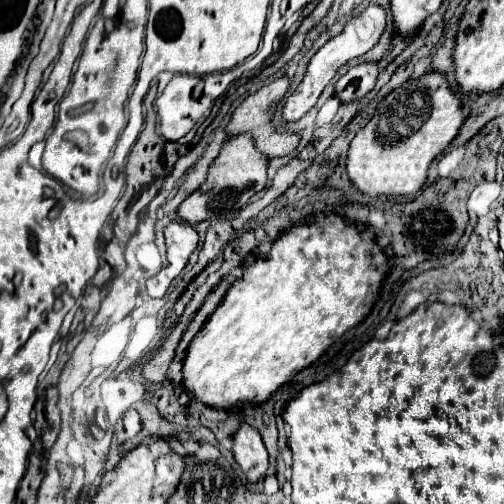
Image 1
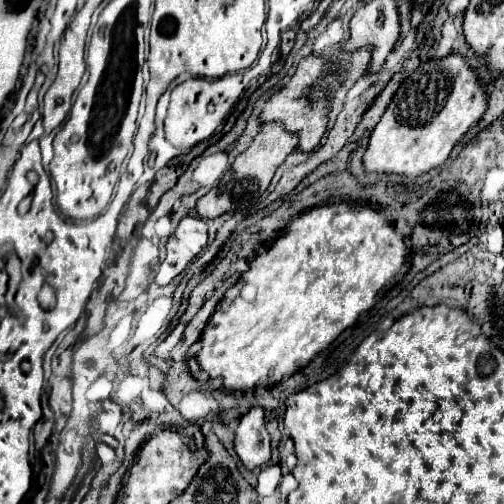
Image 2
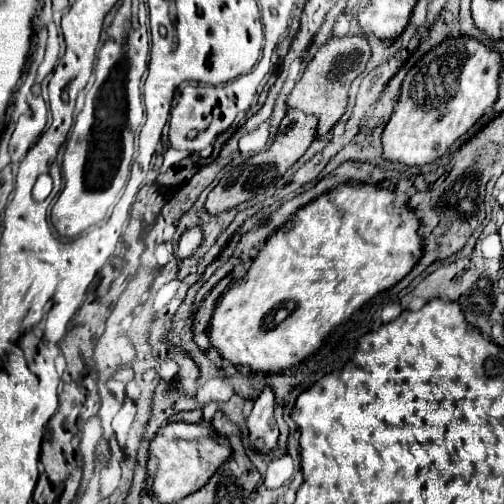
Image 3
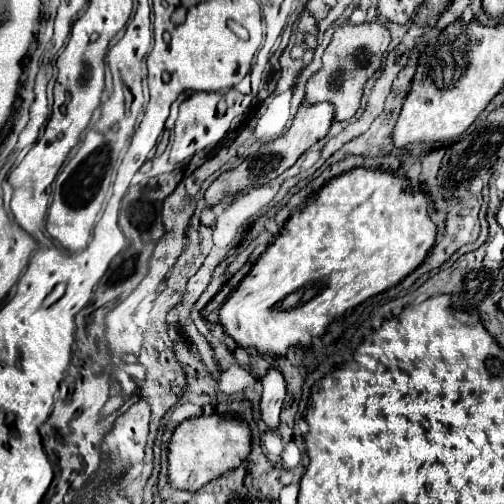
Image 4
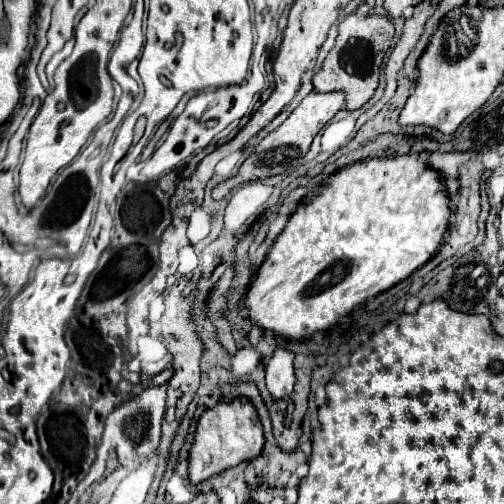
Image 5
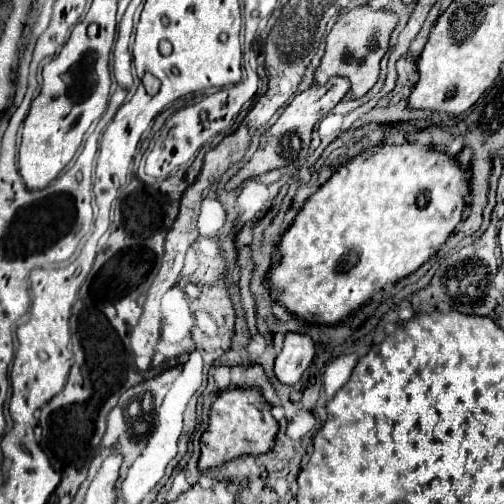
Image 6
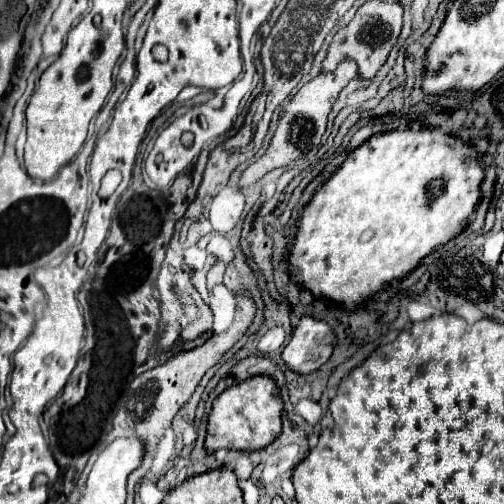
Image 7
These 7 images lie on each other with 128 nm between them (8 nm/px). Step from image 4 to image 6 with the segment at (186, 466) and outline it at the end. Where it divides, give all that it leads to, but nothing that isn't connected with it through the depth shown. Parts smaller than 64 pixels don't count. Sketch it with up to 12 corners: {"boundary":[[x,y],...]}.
{"boundary":[[260,388],[224,390],[198,470],[266,454],[278,422]]}

